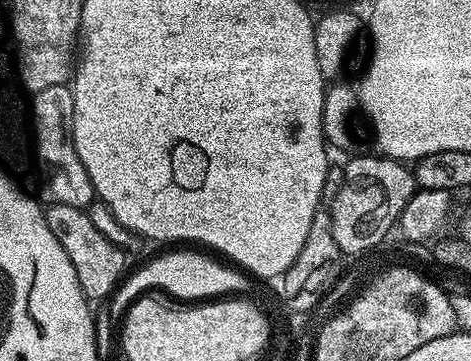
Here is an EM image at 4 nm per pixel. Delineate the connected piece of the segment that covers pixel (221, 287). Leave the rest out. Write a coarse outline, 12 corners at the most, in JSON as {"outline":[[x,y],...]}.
{"outline":[[200,250],[173,251],[130,274],[108,300],[124,316],[146,293],[178,301],[237,297],[248,274]]}

